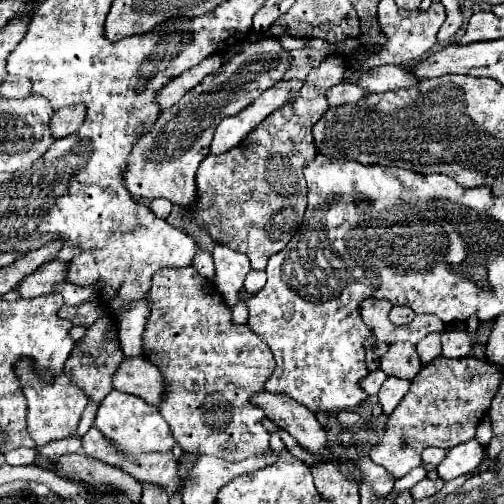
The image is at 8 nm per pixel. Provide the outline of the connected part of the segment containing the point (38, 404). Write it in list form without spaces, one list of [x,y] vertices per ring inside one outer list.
[[[20,359],[16,363],[16,375],[20,375],[20,387],[24,391],[24,397],[28,401],[28,431],[32,433],[32,439],[36,445],[46,445],[54,439],[70,437],[80,421],[80,415],[84,407],[88,405],[88,397],[82,389],[78,389],[68,375],[56,375],[50,381],[44,381],[34,371],[32,359]]]

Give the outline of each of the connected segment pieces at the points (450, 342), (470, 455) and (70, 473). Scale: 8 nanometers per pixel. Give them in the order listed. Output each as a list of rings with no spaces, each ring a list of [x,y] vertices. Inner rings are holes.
[[[444,331],[442,333],[442,355],[444,357],[466,357],[474,349],[476,335],[470,335],[468,331]]]
[[[472,439],[466,441],[464,445],[456,445],[448,449],[444,461],[436,469],[444,481],[450,481],[456,479],[458,475],[474,471],[484,457],[486,457],[486,449],[482,449],[482,445],[476,439]]]
[[[82,453],[62,455],[52,461],[52,467],[64,479],[70,479],[76,483],[86,483],[92,487],[110,485],[116,491],[120,491],[122,495],[126,495],[126,499],[130,499],[132,503],[140,503],[140,499],[142,499],[142,485],[134,477],[130,477],[128,473],[124,473],[118,467],[112,467],[112,465],[92,459],[88,455],[82,455]]]

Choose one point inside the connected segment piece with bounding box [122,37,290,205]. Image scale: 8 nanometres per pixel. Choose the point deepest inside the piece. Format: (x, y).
(163, 163)

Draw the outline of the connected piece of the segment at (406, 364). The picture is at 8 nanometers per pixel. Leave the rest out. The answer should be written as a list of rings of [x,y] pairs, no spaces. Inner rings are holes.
[[[392,343],[388,353],[380,357],[380,369],[386,375],[400,379],[414,379],[420,369],[420,359],[412,343]]]

